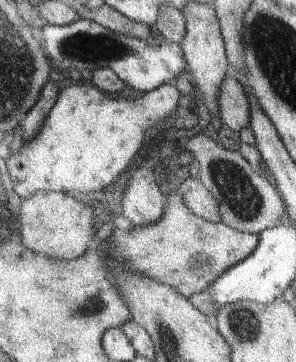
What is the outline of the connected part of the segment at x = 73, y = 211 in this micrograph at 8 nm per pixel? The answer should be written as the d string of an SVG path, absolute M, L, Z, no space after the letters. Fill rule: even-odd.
M64 192L37 193L31 199L25 199L25 205L21 205L21 241L31 251L51 259L77 259L85 255L96 229L92 206Z

